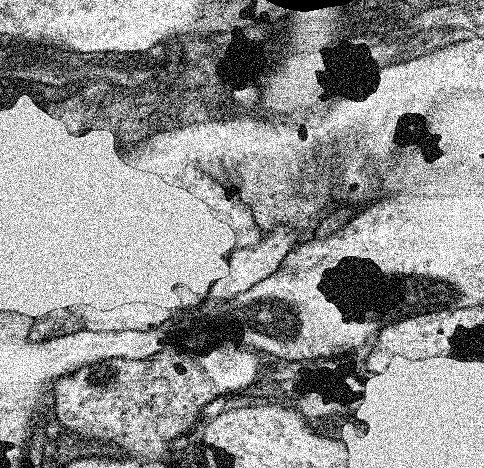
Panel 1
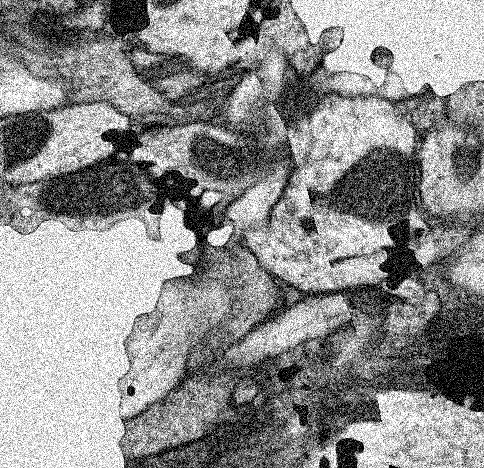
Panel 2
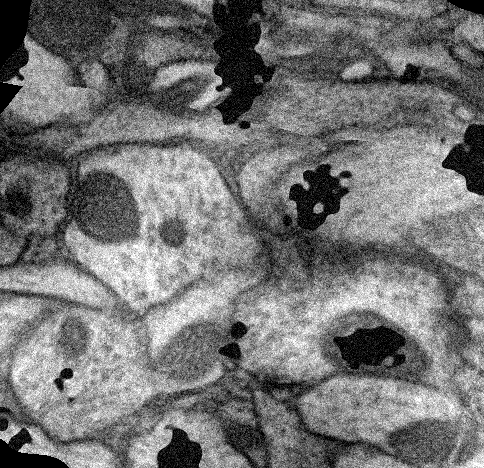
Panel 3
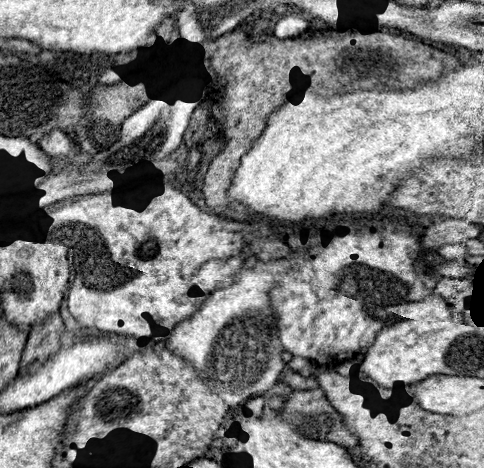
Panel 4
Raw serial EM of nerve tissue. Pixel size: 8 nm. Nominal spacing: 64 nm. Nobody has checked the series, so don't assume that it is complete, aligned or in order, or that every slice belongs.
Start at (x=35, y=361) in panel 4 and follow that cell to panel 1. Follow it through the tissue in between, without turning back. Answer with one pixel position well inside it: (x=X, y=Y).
(x=48, y=320)

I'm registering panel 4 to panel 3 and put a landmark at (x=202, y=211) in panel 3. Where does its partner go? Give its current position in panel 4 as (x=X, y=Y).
(x=173, y=228)

